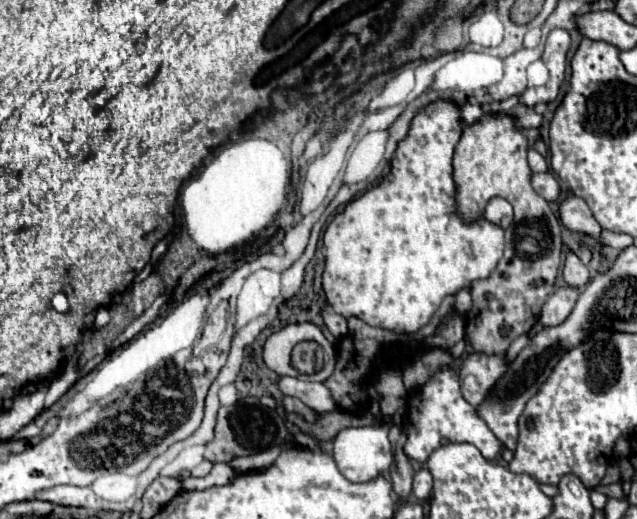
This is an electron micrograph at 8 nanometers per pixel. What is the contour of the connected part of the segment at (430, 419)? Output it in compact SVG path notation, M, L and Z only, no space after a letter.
M442 368L436 372L418 392L408 394L408 412L404 418L404 426L408 432L408 440L404 452L410 460L426 462L430 452L440 446L440 438L450 438L450 442L468 442L474 444L484 458L492 460L504 444L490 432L486 422L476 414L474 406L470 406L460 394L460 380L452 368Z

